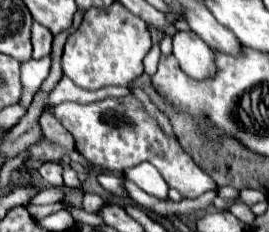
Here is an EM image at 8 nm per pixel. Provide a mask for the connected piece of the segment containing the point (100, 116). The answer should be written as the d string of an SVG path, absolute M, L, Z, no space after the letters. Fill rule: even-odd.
M128 94L122 100L106 98L98 104L58 104L52 108L54 116L68 128L76 140L76 150L92 164L110 172L124 172L130 166L147 161L153 164L170 188L178 190L184 198L198 198L206 192L218 190L214 180L190 160L188 152L176 142L178 138L166 136L158 122L146 112L144 104Z

